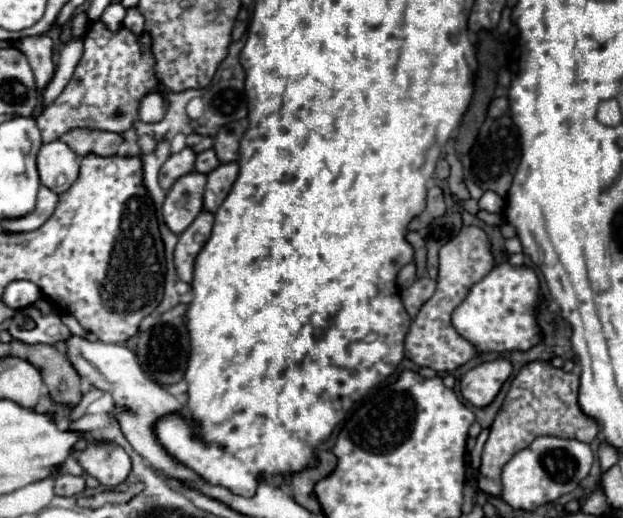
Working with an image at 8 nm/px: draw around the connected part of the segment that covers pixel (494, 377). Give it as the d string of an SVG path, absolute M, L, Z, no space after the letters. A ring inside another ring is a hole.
M507 359L481 363L461 377L461 395L473 407L487 407L493 403L511 371L513 369Z

